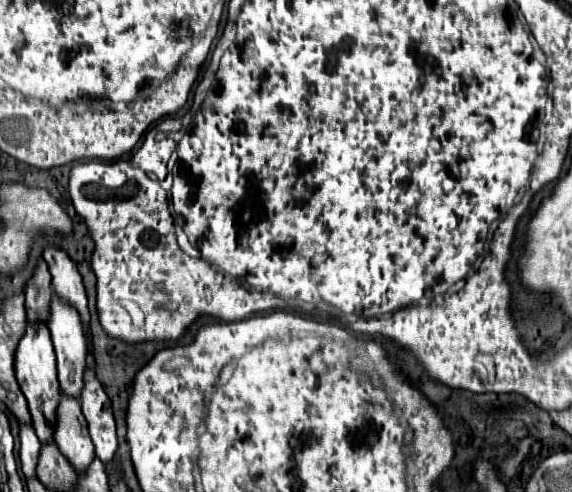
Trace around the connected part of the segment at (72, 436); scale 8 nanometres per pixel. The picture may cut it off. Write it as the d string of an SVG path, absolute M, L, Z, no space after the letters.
M60 393L58 423L54 429L54 441L76 471L84 471L94 459L94 445L88 435L86 419L80 411L78 399Z

